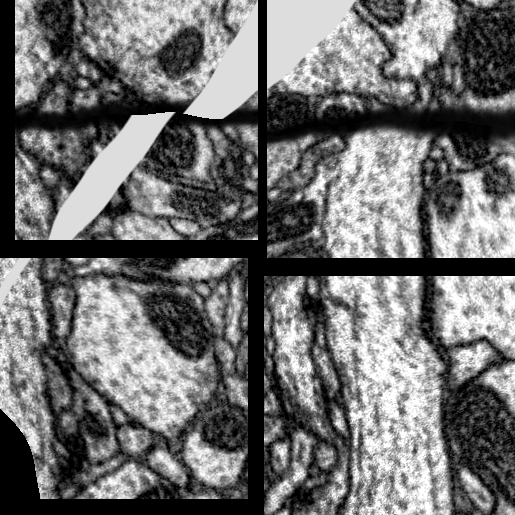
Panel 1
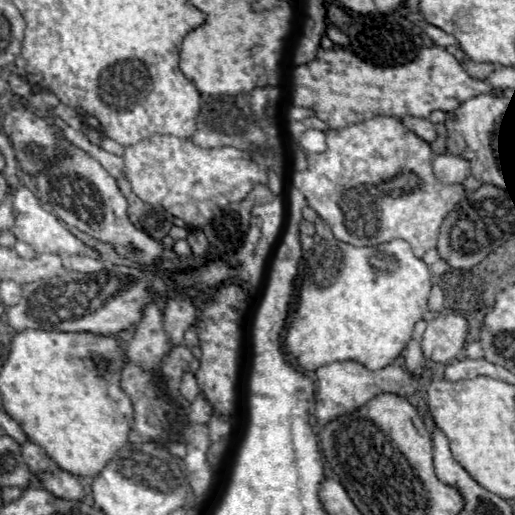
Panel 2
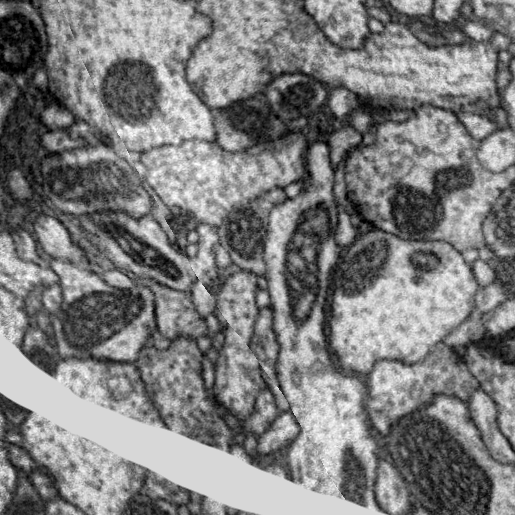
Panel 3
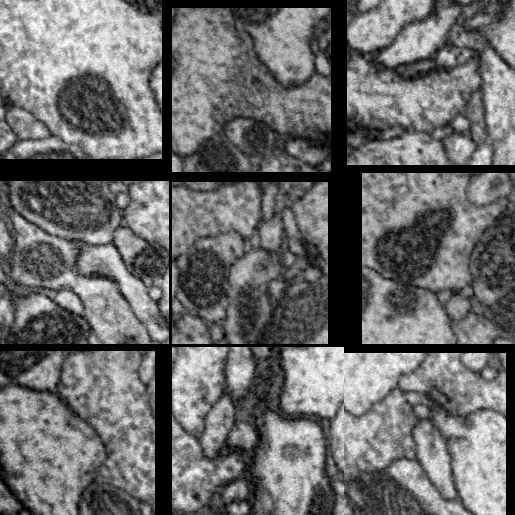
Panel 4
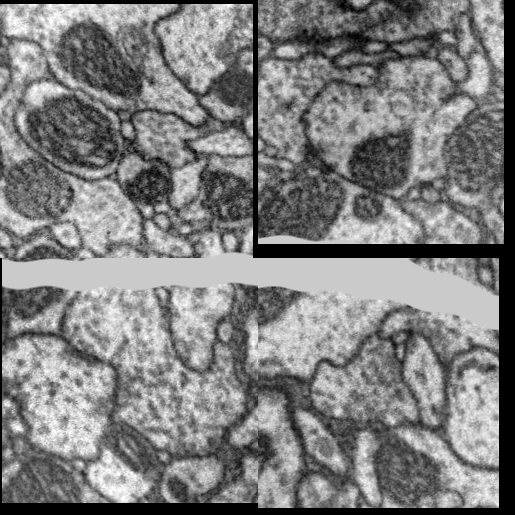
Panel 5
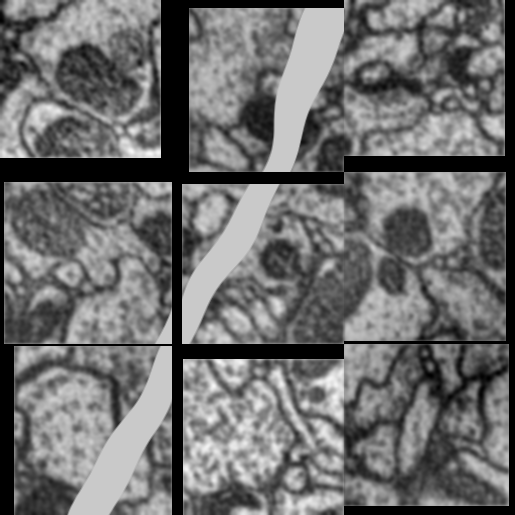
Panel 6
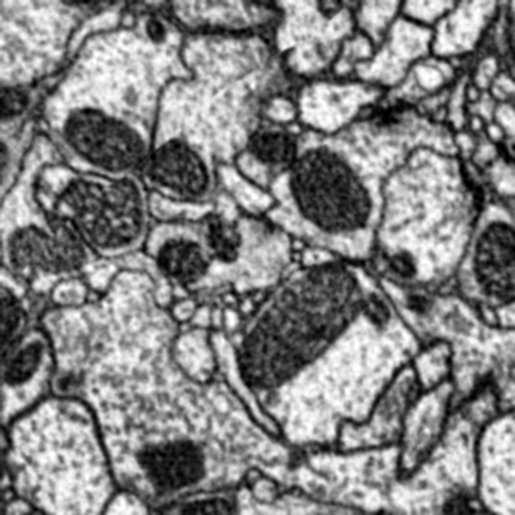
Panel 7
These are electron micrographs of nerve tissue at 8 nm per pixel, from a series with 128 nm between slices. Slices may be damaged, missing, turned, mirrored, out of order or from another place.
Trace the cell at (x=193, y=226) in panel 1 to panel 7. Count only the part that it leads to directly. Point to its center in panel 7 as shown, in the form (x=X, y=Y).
(x=74, y=292)

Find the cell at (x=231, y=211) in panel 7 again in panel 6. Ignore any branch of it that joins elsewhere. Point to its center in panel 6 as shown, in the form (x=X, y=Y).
(x=211, y=213)

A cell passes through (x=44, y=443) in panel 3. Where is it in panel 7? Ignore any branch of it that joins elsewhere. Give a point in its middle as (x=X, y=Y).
(x=54, y=454)

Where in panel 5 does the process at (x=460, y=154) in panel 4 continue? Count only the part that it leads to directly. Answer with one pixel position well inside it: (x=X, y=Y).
(x=457, y=68)

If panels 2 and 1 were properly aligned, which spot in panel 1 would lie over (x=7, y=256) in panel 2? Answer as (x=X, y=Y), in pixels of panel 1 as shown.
(x=105, y=218)

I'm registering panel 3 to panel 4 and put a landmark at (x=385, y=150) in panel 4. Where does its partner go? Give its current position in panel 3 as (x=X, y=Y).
(x=414, y=124)

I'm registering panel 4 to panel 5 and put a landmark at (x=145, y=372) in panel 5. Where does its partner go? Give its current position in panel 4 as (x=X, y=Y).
(x=127, y=435)

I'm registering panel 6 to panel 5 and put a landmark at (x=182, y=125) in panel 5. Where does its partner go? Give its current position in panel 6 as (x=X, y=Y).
(x=200, y=157)

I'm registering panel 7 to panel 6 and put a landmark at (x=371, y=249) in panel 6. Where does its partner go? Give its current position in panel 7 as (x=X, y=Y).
(x=363, y=277)

